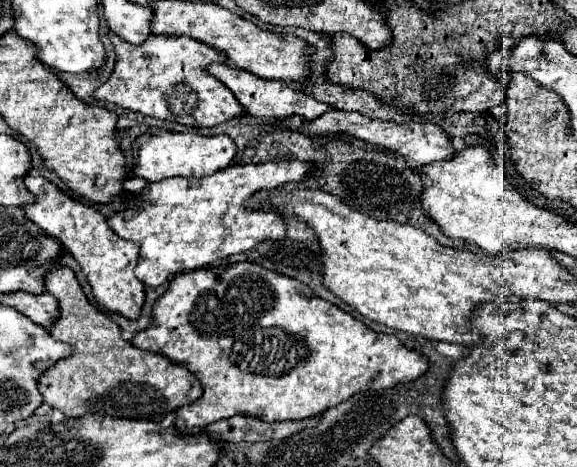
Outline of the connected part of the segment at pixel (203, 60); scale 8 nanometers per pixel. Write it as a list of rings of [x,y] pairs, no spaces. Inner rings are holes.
[[[114,33],[108,35],[116,49],[116,69],[112,77],[94,91],[98,101],[112,103],[122,109],[140,111],[142,115],[174,121],[190,127],[214,127],[234,117],[248,113],[234,93],[224,87],[214,75],[208,73],[212,63],[226,63],[228,57],[202,41],[192,37],[166,37],[166,35],[150,35],[142,45],[130,45]],[[168,87],[170,87],[170,103],[168,103]]]

